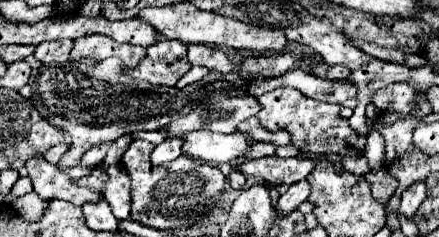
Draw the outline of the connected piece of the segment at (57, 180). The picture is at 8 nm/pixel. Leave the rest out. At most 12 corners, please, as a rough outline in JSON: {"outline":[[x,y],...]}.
{"outline":[[41,154],[25,162],[43,200],[61,198],[83,206],[101,200],[77,186]]}

